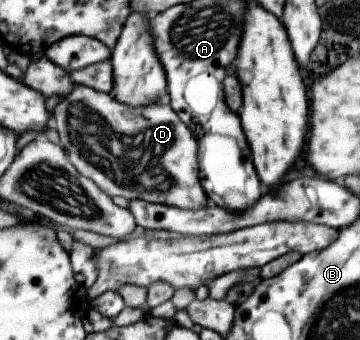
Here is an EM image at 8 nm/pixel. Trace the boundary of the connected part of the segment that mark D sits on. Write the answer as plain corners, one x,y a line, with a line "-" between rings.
73,82
72,89
70,93
62,98
60,102
53,108
52,111
53,120
52,126
56,131
58,138
60,139
59,146
62,148
63,152
66,154
68,161
77,172
80,172
82,176
90,178
91,182
94,182
104,194
108,197
110,196
124,196
125,199
130,201
132,199
144,200
148,203
159,203
160,205
169,205
178,209
191,209
197,210
208,206
209,203
205,198
204,192
199,184
198,166
197,161
194,158
194,152
197,152
196,140
191,136
191,133
184,127
184,124
176,117
176,114
170,109
167,101
154,102
146,107
128,107
123,103
117,102
110,94
100,93
90,88
76,85

